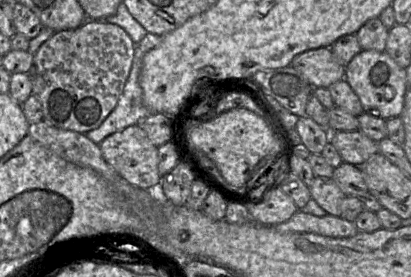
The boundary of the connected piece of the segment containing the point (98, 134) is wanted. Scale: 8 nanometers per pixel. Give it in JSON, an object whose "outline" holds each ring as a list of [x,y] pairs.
{"outline":[[[148,34],[135,44],[132,67],[117,105],[98,128],[86,133],[94,143],[100,144],[109,135],[128,126],[139,124],[149,114],[149,110],[143,103],[139,75],[144,55],[159,43],[161,37]]]}

